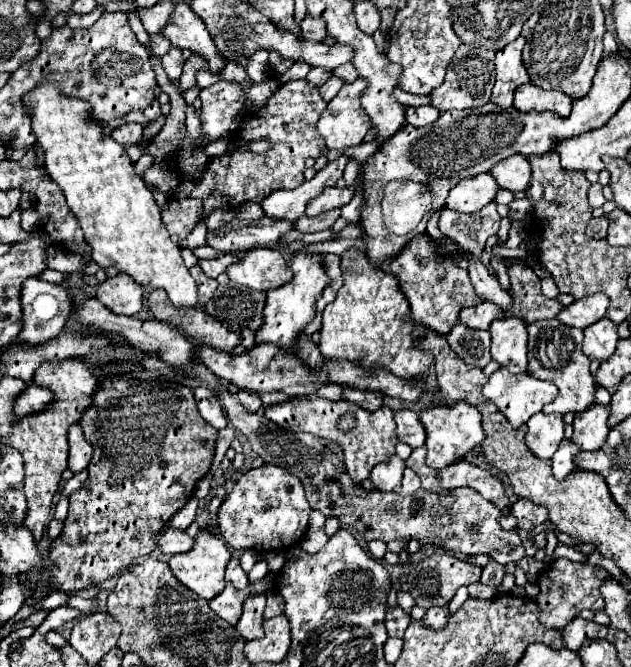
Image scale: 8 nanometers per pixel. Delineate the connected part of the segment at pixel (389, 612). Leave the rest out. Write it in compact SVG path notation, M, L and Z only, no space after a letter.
M400 605L388 607L386 609L386 619L384 619L388 637L404 637L406 627L410 625L410 613L404 611Z

